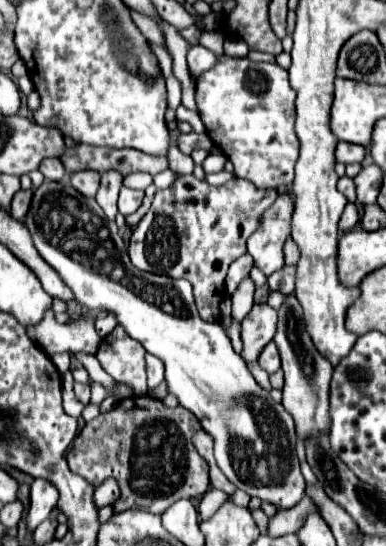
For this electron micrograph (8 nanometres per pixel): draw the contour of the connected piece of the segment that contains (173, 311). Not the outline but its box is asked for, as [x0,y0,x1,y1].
[26,182,306,508]

